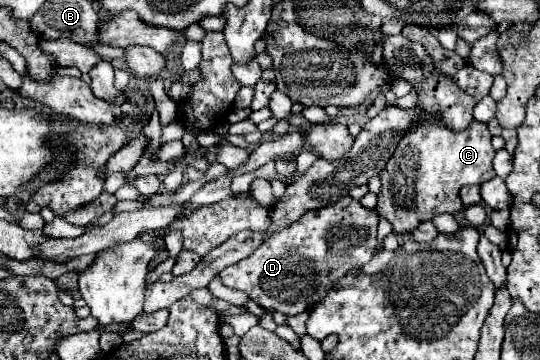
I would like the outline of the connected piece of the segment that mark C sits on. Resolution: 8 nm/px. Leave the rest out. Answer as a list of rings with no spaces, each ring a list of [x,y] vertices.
[[[427,116],[425,124],[401,138],[397,152],[381,170],[383,188],[375,212],[391,222],[397,234],[411,234],[421,222],[439,214],[457,214],[461,212],[459,188],[463,184],[483,184],[495,178],[493,156],[495,150],[487,124],[473,120],[465,132],[455,134],[441,126],[437,118]]]

